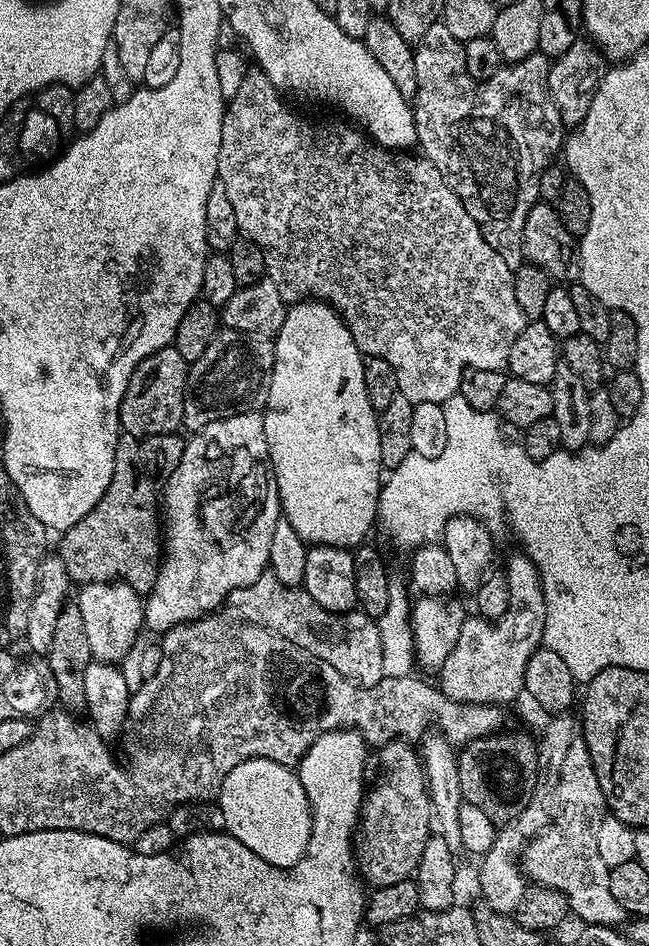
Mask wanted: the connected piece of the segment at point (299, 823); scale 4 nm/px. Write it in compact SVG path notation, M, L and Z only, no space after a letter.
M254 758L234 766L234 770L230 770L230 774L226 774L222 782L218 803L223 816L226 817L226 829L238 830L242 843L254 850L258 858L279 868L293 868L302 858L312 833L312 811L299 775L289 765L266 758Z

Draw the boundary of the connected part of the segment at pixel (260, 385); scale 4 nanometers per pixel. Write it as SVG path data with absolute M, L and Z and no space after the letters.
M227 330L217 332L214 342L206 346L206 354L189 367L183 427L195 434L210 426L210 422L218 422L234 414L260 412L268 403L275 349L275 343L262 336Z

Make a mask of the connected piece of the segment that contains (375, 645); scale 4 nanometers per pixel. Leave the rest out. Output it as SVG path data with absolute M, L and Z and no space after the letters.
M268 570L261 571L259 575L253 578L250 586L242 586L230 593L226 604L227 607L232 607L231 615L235 619L270 630L274 634L294 642L299 648L304 648L310 654L322 658L322 662L330 662L330 666L334 666L334 670L338 670L338 674L342 674L346 680L351 684L358 685L359 688L374 686L385 677L384 667L382 666L384 647L382 646L379 623L362 611L331 612L326 610L326 606L318 606L318 602L314 602L314 598L310 598L310 594L304 591L303 587L283 585Z

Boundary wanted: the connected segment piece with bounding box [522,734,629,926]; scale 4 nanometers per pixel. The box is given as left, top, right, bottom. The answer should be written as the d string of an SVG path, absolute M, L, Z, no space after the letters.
M573 735L570 750L558 765L560 785L556 788L557 812L539 836L535 836L522 853L525 877L531 883L550 886L566 894L569 913L584 920L585 925L620 926L629 919L628 912L614 899L610 890L610 874L602 854L598 854L598 830L606 815L602 786L594 774L594 762L583 735Z

